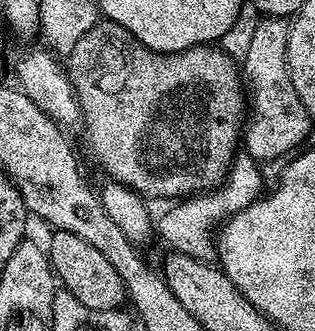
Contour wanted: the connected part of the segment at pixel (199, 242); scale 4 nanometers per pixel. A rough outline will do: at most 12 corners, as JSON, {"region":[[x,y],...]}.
{"region":[[236,151],[221,187],[168,205],[168,247],[210,259],[207,226],[262,195],[263,176]]}

